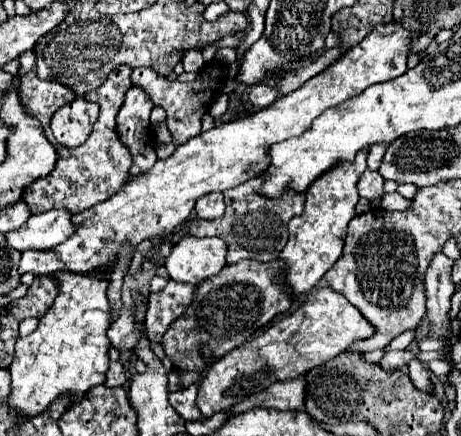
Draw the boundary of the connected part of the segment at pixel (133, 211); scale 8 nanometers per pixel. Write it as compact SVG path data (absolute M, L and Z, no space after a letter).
M387 23L375 27L359 45L343 53L339 61L329 65L319 75L311 77L303 87L291 95L279 97L273 105L255 111L253 115L227 121L209 131L203 131L189 143L179 145L171 157L155 161L155 165L133 179L127 179L125 185L107 201L73 215L75 233L51 249L29 249L21 251L19 275L53 275L59 271L69 271L77 275L107 273L115 271L121 245L129 243L133 249L147 239L163 237L171 239L179 223L183 223L195 207L195 201L207 193L233 189L267 167L267 147L281 143L289 137L303 135L313 119L319 117L329 107L335 107L367 87L389 81L407 71L409 57L409 31L399 27L399 23Z

